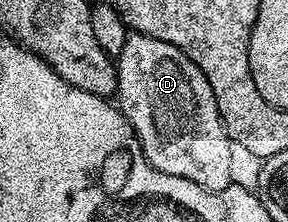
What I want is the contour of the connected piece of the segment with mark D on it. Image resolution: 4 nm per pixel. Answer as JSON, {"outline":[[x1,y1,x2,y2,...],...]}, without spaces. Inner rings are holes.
{"outline":[[131,33,116,56,116,105,138,137,140,148,160,172,192,180,206,190,231,186,230,137,220,120,212,84,178,46,147,34]]}

